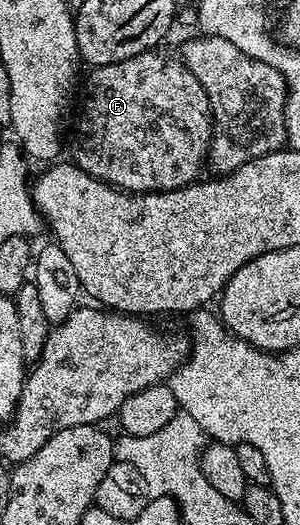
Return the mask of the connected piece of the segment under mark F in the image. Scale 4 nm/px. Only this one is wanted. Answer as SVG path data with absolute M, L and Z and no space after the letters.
M160 52L139 53L125 61L97 65L91 70L92 74L88 77L88 98L84 101L84 114L80 117L80 126L76 129L76 137L80 140L80 146L76 149L74 163L92 177L97 177L107 185L115 185L117 189L123 189L125 193L165 193L171 189L181 189L193 184L201 176L200 168L205 168L208 160L208 148L212 142L212 108L206 91L202 83L194 79L194 75L185 67L183 61L175 56L167 57L166 54Z

